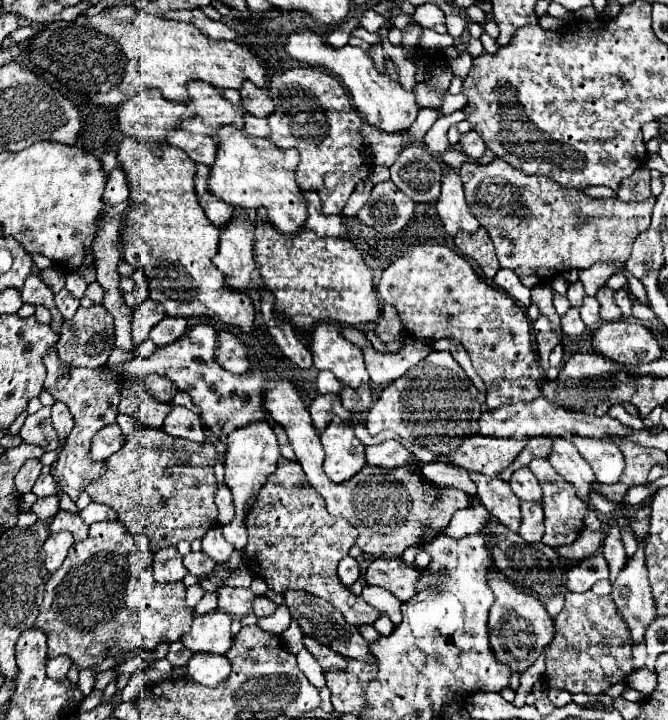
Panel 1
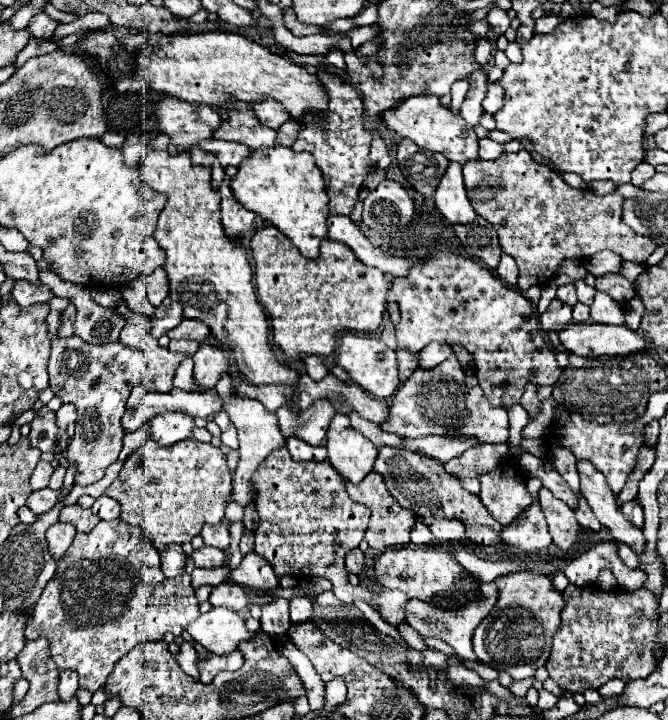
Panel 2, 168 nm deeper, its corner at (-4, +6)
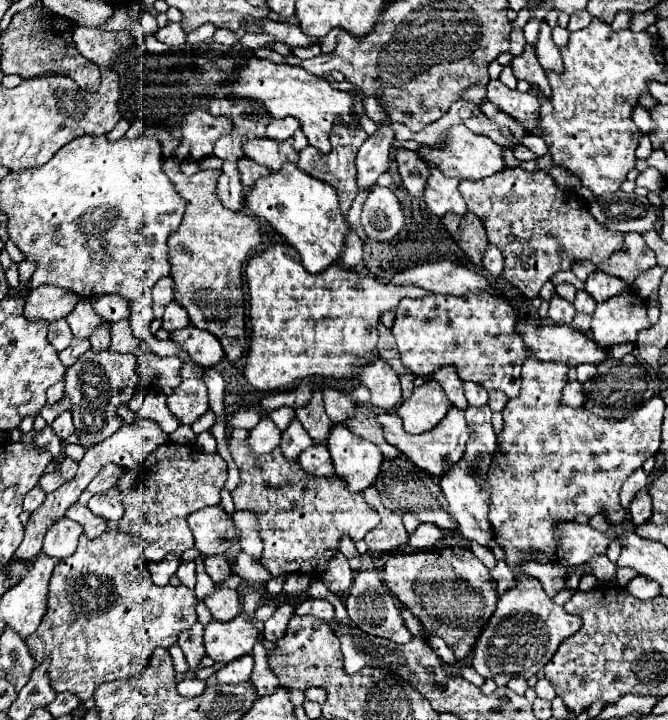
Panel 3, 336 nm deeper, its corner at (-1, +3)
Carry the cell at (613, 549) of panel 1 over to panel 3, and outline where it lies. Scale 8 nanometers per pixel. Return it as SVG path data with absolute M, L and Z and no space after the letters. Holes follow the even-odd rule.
M643 489L635 495L635 499L629 505L629 519L635 527L639 527L639 525L647 523L649 517L651 517L651 497L649 497L647 489Z

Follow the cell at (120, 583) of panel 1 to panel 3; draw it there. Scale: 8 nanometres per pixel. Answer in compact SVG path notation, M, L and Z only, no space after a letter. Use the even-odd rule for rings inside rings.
M107 529L97 539L81 535L77 551L55 565L47 613L25 643L37 663L45 655L51 657L47 673L57 693L71 691L87 701L105 681L141 675L155 647L169 649L179 633L197 621L195 591L185 585L157 587L147 571L143 547L139 535Z

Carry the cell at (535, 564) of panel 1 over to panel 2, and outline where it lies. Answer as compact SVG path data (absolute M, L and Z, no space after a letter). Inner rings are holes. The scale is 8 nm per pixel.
M382 446L378 460L374 464L374 472L378 472L384 478L386 488L390 490L394 500L402 508L416 512L422 524L428 526L436 518L448 518L448 520L456 518L466 526L466 538L470 542L484 544L484 546L500 544L498 540L500 540L502 526L490 516L482 500L476 494L470 494L468 490L464 490L460 480L450 476L438 460L432 460L414 452L406 452L400 448L392 448L392 446Z

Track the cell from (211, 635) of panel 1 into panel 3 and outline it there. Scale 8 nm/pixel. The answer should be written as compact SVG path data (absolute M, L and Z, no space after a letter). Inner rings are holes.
M237 615L237 619L231 621L209 621L205 625L205 649L207 655L215 661L215 663L229 663L241 655L247 655L253 651L253 645L257 641L257 627Z

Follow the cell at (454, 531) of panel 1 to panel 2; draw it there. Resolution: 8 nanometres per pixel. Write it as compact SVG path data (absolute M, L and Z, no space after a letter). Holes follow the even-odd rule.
M434 520L430 526L430 532L434 536L434 542L458 542L466 538L466 530L460 524L460 520Z

